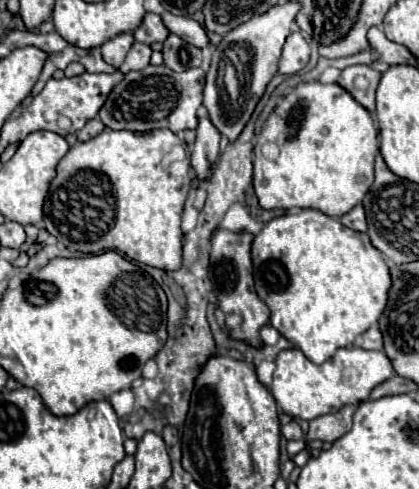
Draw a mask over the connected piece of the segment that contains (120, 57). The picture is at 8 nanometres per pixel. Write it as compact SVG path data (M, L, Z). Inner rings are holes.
M125 32L125 34L119 34L111 40L107 40L103 46L101 46L101 54L103 54L103 60L115 68L119 68L123 62L125 62L125 56L129 52L129 48L133 46L135 38L131 32Z

